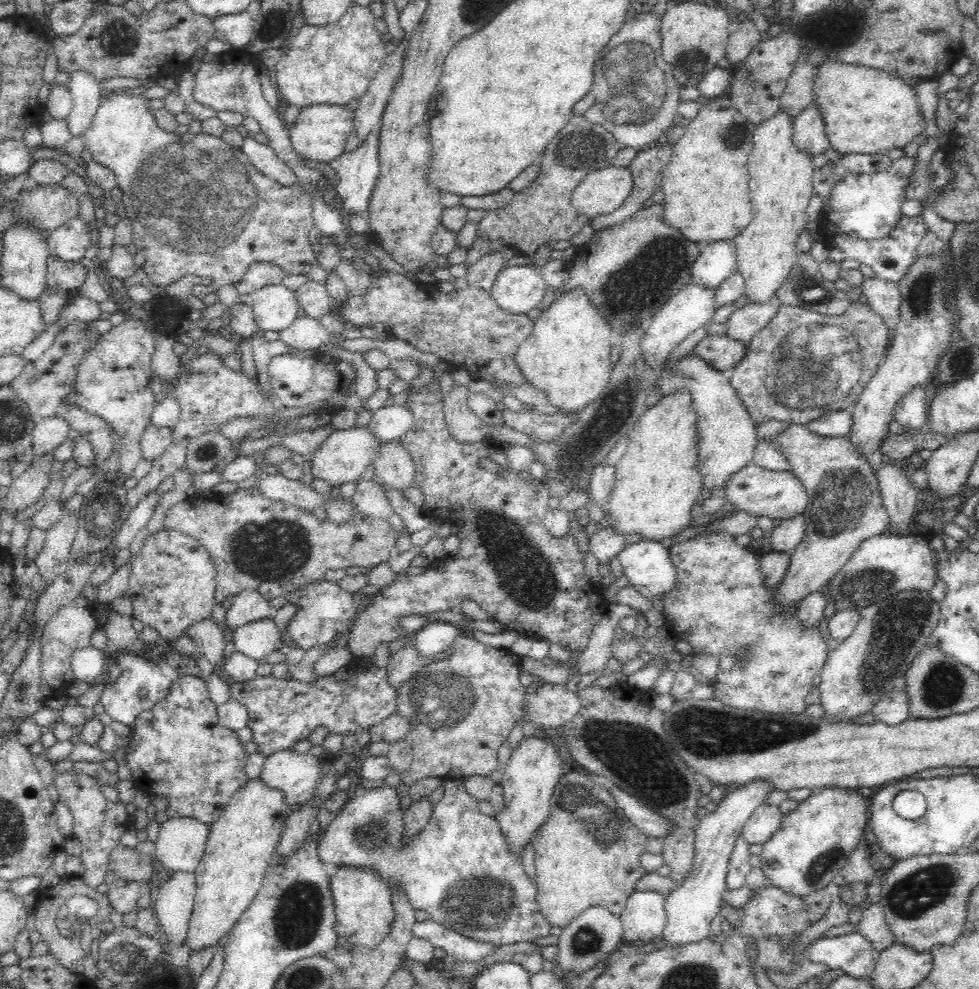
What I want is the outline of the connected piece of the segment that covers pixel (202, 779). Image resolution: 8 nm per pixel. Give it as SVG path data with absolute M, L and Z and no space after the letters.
M198 673L187 677L174 677L168 696L150 710L138 714L132 725L129 744L125 747L125 762L136 786L152 796L163 794L169 798L169 818L187 816L204 824L215 821L230 802L232 795L248 782L248 775L244 773L248 755L236 731L220 724L217 706L209 697L206 678Z

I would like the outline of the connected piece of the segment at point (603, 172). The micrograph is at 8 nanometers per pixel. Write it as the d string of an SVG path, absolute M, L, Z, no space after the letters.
M608 165L588 174L576 186L571 205L580 216L607 215L622 206L632 187L629 167Z

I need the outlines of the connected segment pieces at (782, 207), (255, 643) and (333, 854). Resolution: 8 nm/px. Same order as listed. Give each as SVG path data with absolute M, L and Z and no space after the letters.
M780 109L775 115L772 115L772 118L767 118L762 122L759 122L755 125L755 129L753 130L753 149L752 154L749 156L749 161L747 164L748 175L749 175L749 198L751 208L752 208L752 220L735 236L734 238L734 247L736 247L736 271L740 271L742 273L742 277L744 277L744 295L747 296L747 302L754 301L756 303L767 303L768 300L771 299L771 296L775 294L776 290L784 284L786 278L788 278L788 273L792 270L792 265L794 264L794 260L797 255L797 250L795 244L798 240L798 236L800 236L800 232L806 228L806 223L808 219L806 217L806 208L808 208L808 202L813 196L813 177L814 177L814 162L812 161L813 156L806 153L806 151L802 149L798 149L796 145L794 145L794 139L792 139L792 124L793 120L784 109Z
M270 617L261 618L254 622L248 622L244 626L239 626L233 632L233 642L236 652L240 652L253 660L263 661L266 655L278 650L277 644L281 641L279 630Z
M443 778L442 785L444 788L444 794L440 801L433 808L432 816L426 828L422 832L418 832L414 838L410 838L410 841L406 845L402 845L401 836L403 835L403 817L404 810L400 810L400 797L398 790L391 788L385 784L384 787L377 787L373 789L366 789L363 786L356 784L350 790L348 800L339 808L337 815L332 819L328 828L325 830L323 837L320 839L318 846L318 857L322 863L334 864L340 866L354 866L355 868L364 868L365 870L372 870L376 872L390 888L395 888L397 892L405 892L410 901L410 905L415 910L424 910L428 914L428 919L442 924L449 930L454 930L458 934L466 938L473 938L474 940L481 940L482 942L491 942L497 946L500 944L514 944L514 942L532 942L536 938L544 938L544 936L550 935L550 929L552 924L541 914L537 904L537 884L535 880L531 880L528 874L523 870L521 858L517 858L515 854L511 854L511 848L507 844L502 831L500 831L500 825L495 816L484 815L480 809L478 809L479 801L476 800L471 794L468 794L466 790L464 779L452 779Z

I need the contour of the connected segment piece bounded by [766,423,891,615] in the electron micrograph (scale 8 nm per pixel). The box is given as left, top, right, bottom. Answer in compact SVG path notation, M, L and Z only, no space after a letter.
M790 423L788 428L784 430L781 434L774 436L769 440L769 442L773 442L773 444L780 450L782 454L788 459L791 471L802 481L802 484L805 486L805 491L808 495L808 505L806 506L806 510L803 513L803 516L806 520L806 530L804 538L802 542L790 552L790 566L788 566L788 570L786 570L786 574L784 574L784 578L780 580L780 584L774 587L774 603L778 605L778 609L780 609L780 613L796 613L797 606L800 604L800 601L805 597L808 596L811 592L821 591L822 586L826 585L829 580L850 560L850 556L854 554L856 548L860 546L861 542L864 540L868 540L868 538L872 538L874 536L880 536L880 534L887 533L890 530L890 516L886 511L886 508L883 504L883 499L881 498L880 489L879 489L879 482L877 479L877 473L872 468L871 464L869 463L866 458L862 457L862 453L857 450L853 445L852 442L849 442L848 437L822 437L814 432L811 432L807 426L798 425L795 423Z

